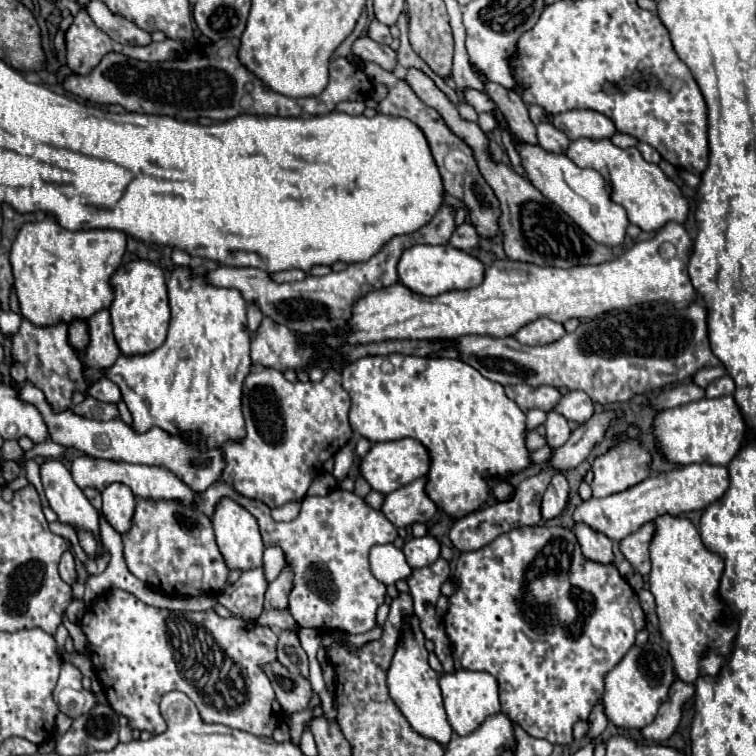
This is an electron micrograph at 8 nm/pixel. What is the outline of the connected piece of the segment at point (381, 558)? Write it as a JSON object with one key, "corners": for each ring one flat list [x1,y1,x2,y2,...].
{"corners":[[376,545,370,551,372,575,384,585,396,585,398,581,408,581,412,569,408,567,404,553,394,545]]}

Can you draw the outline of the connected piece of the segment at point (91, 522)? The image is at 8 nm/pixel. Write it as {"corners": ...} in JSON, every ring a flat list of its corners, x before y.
{"corners":[[50,461,40,467,42,487,50,507,56,511,58,521,70,525,74,531,88,531,98,541,96,559,104,555,100,537,100,513,86,501,82,489,74,485,70,471,60,461]]}

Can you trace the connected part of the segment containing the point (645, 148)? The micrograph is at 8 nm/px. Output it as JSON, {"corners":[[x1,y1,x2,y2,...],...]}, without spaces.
{"corners":[[638,143,636,145,636,149,642,153,642,157,646,159,646,161,650,161,650,163,660,163,660,155,658,155,658,151,654,149,654,147,650,147,650,145,646,145,646,143]]}

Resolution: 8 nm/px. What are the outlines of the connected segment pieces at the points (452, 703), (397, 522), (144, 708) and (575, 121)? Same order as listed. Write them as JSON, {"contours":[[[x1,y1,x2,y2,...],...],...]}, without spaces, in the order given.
{"contours":[[[456,671,452,675,442,673,440,689,442,689,442,699,444,699,450,727,454,729,456,735,470,735,488,717,500,713,498,683,490,673,478,673,478,671]],[[420,477,386,495,380,511,394,527,412,527,434,517,436,505,424,493,426,477]],[[122,589,106,591,80,619,80,627,88,639,88,653,100,679,102,691,110,707,128,719,132,729,162,733,164,719,160,715,160,699,168,691,186,693,206,723,220,723,258,737,272,737,282,721,282,707,276,701,272,683,264,667,276,661,278,635,270,627,242,621,238,617,220,617,214,611,170,611,142,603]],[[574,109,574,111,554,115,552,125,562,133,566,133,570,141,576,141,582,137,592,141,602,141,602,139,610,139,616,133,614,123,606,115,590,109,584,109,584,111]]]}

